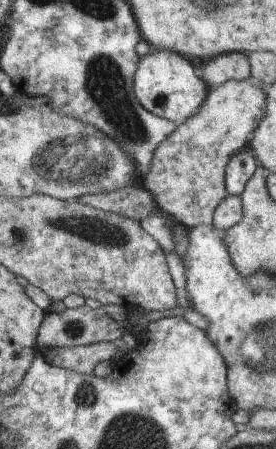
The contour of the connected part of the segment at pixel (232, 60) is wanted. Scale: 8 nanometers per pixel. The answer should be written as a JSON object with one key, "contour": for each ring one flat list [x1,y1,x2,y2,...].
{"contour":[[231,52,202,64,202,78,210,89,218,88,226,81,244,81,250,75,250,59,245,53]]}

